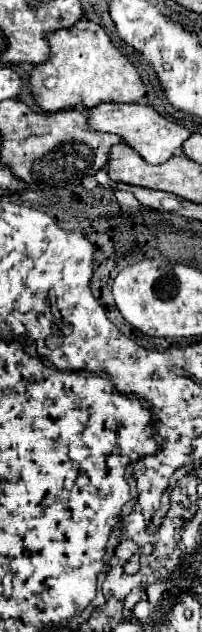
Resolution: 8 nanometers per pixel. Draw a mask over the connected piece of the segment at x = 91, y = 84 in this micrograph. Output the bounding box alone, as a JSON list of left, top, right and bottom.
[30,20,146,112]

